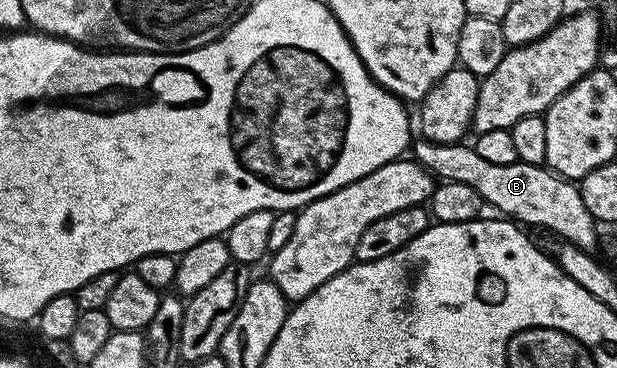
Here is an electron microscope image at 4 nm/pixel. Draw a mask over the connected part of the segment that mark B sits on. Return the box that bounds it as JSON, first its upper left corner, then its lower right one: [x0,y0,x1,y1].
[414,138,599,251]

